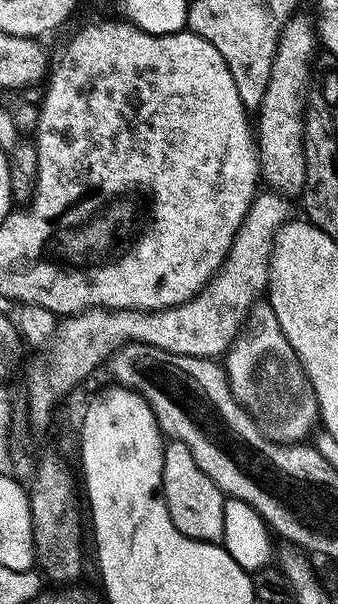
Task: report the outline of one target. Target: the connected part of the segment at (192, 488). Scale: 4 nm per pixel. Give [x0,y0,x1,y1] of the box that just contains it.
[162,440,225,544]

